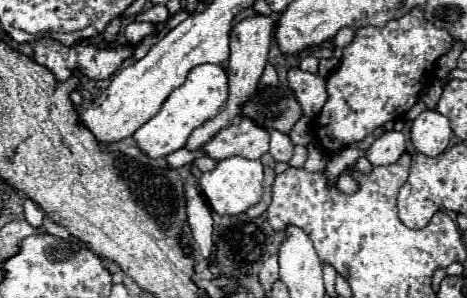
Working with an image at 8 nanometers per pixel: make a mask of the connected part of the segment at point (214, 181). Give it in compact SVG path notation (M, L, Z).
M232 156L216 164L214 170L204 172L200 176L200 188L202 194L206 196L210 208L216 214L242 214L250 206L258 204L262 198L262 180L264 180L264 170L260 160L246 160L242 156Z

